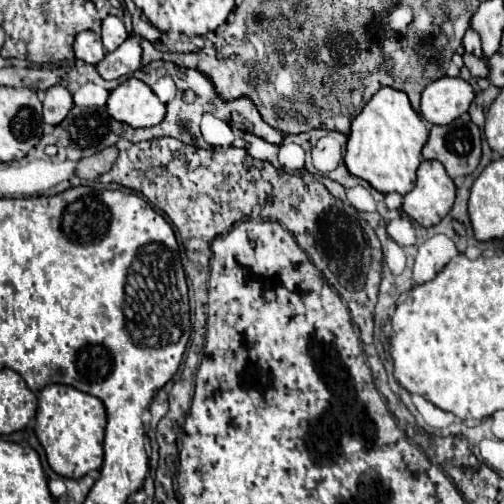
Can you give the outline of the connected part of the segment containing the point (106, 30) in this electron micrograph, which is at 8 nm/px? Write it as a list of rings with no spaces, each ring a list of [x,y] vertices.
[[[107,16],[107,18],[103,20],[101,36],[103,36],[103,46],[105,46],[107,52],[117,50],[117,48],[129,38],[123,20],[117,18],[117,16]]]

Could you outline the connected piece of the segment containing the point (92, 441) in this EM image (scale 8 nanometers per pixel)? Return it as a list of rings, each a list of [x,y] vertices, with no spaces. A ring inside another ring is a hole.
[[[51,384],[41,390],[35,436],[41,442],[49,466],[65,478],[83,478],[91,470],[99,470],[103,464],[103,430],[107,414],[101,400],[79,392],[71,386]]]

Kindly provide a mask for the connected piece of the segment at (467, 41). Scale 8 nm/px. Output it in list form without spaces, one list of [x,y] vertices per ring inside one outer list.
[[[469,30],[469,32],[463,36],[463,48],[465,48],[467,52],[471,52],[473,56],[477,56],[477,58],[483,56],[483,52],[481,52],[481,40],[479,40],[479,36],[475,34],[475,30]]]

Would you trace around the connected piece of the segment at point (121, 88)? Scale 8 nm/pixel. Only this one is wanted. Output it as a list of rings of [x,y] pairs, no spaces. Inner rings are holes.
[[[137,78],[125,80],[109,94],[107,110],[117,122],[133,128],[149,128],[161,124],[165,118],[165,104]]]

